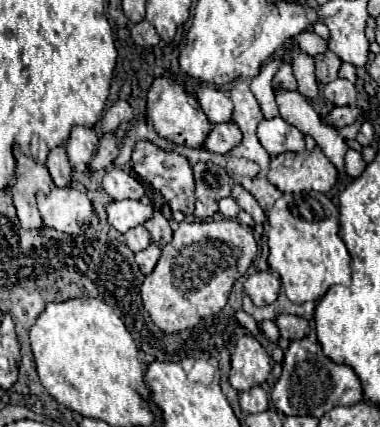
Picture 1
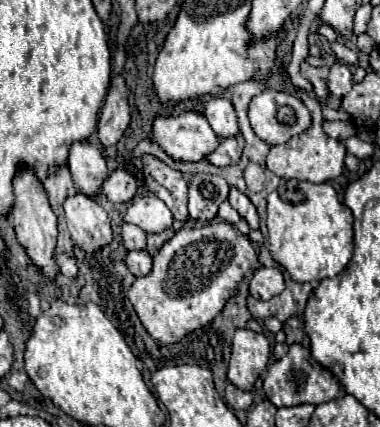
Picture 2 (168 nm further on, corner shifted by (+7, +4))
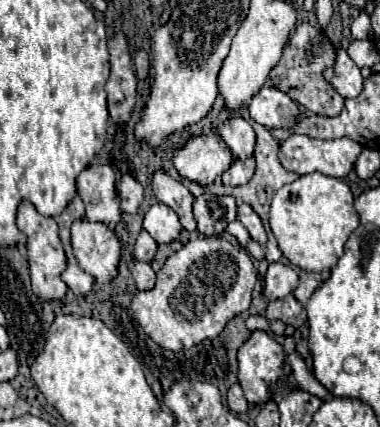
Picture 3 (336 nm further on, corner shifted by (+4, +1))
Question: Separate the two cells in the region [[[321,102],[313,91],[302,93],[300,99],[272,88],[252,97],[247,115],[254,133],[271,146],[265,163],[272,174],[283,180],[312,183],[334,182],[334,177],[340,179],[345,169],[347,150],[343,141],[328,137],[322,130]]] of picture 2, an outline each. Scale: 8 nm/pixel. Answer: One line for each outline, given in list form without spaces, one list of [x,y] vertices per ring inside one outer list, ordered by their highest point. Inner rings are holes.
[[[272,88],[252,97],[247,115],[254,133],[270,146],[287,143],[294,135],[304,133],[312,125],[310,111],[298,96]]]
[[[313,91],[302,93],[302,103],[306,105],[312,117],[312,125],[304,133],[294,135],[287,143],[271,146],[265,161],[267,170],[281,177],[283,180],[296,179],[311,181],[312,183],[334,182],[334,177],[340,179],[345,169],[346,146],[340,139],[328,137],[322,130],[324,122],[321,110],[321,100],[318,100]]]

